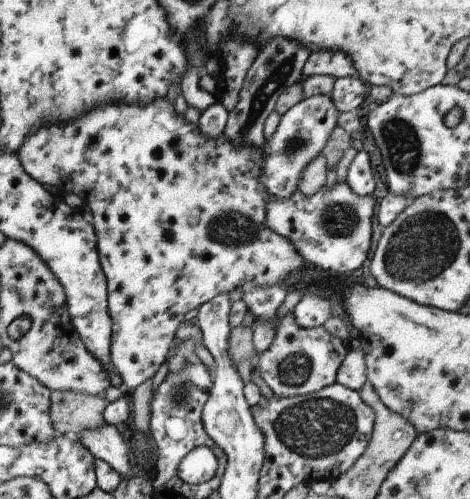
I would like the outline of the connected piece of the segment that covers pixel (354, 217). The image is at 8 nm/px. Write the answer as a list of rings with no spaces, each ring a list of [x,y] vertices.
[[[345,182],[336,183],[334,187],[330,190],[325,190],[324,188],[321,191],[318,191],[318,194],[315,194],[313,197],[306,198],[297,188],[297,191],[286,200],[279,200],[274,202],[267,203],[267,211],[265,216],[265,225],[271,230],[274,231],[277,235],[280,235],[282,238],[285,238],[295,249],[298,256],[301,256],[302,261],[306,261],[310,264],[310,266],[319,266],[320,269],[324,271],[329,271],[330,275],[344,275],[344,273],[348,273],[348,275],[354,276],[354,271],[358,270],[364,262],[367,262],[368,251],[370,248],[371,238],[372,238],[372,215],[374,213],[374,206],[376,205],[376,201],[372,199],[371,196],[367,197],[359,197],[352,193],[352,191],[347,187]]]

